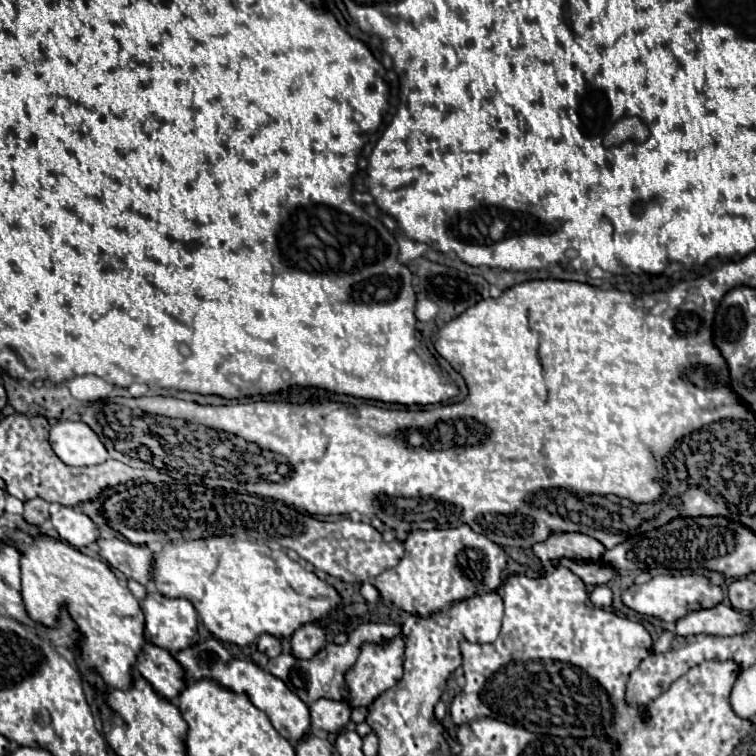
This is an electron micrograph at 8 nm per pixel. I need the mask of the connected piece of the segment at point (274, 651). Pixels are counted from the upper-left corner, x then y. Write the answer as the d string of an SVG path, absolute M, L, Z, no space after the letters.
M261 635L257 647L259 647L259 651L265 653L267 657L277 657L277 655L283 651L281 641L279 641L277 637L273 637L273 635Z

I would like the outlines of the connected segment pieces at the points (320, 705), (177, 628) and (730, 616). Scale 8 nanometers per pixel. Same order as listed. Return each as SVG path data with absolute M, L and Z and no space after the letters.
M319 699L311 707L311 729L323 733L339 733L351 721L351 705L347 701Z
M147 591L147 597L141 601L145 613L145 639L153 645L159 645L167 651L179 651L197 643L197 611L187 599L169 599L159 591Z
M717 605L711 609L693 611L687 617L679 619L675 625L675 635L739 635L749 629L749 617L735 611L731 605Z

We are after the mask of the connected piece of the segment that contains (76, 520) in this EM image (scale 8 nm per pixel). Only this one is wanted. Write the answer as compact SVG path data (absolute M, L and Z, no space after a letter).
M61 507L51 513L51 523L59 537L73 547L87 547L101 537L99 527L79 509Z

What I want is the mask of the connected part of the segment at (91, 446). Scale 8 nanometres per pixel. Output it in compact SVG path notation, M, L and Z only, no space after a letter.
M81 421L53 423L49 431L49 443L65 465L99 465L109 457L95 431Z

